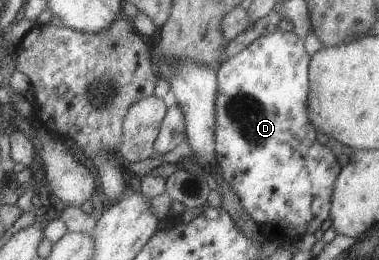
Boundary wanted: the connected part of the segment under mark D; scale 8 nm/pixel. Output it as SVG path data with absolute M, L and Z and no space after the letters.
M281 30L273 33L261 34L253 43L247 45L233 57L222 62L221 67L216 72L218 79L217 105L215 106L216 125L215 127L215 151L217 151L217 162L221 167L221 175L225 183L233 189L237 199L241 201L241 207L245 213L259 225L261 232L266 238L278 239L280 242L294 242L298 239L314 234L321 229L321 225L330 215L332 206L332 193L337 181L337 176L341 173L341 165L337 160L335 153L326 145L319 143L317 140L317 130L309 121L308 114L308 95L310 91L309 79L310 56L305 50L304 40L302 40L294 31L284 32Z

